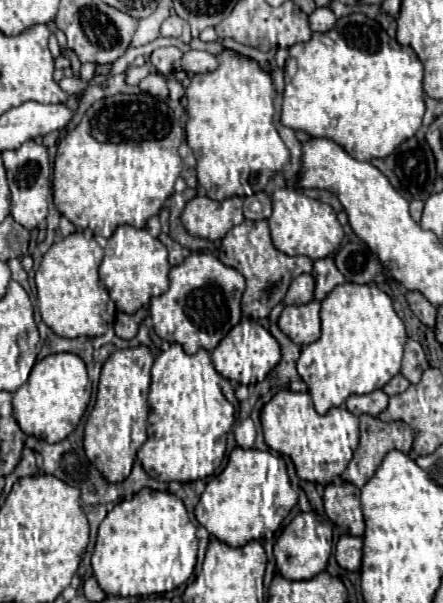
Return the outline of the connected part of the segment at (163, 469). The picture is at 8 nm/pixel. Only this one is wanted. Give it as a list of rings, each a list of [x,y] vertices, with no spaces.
[[[171,344],[165,352],[155,358],[151,368],[151,388],[149,388],[149,424],[147,424],[147,442],[137,452],[137,460],[145,468],[145,472],[159,482],[195,482],[209,478],[215,472],[215,460],[223,460],[225,456],[225,436],[237,419],[239,401],[235,390],[223,376],[213,368],[211,356],[207,350],[199,350],[197,354],[185,354],[179,344]]]

